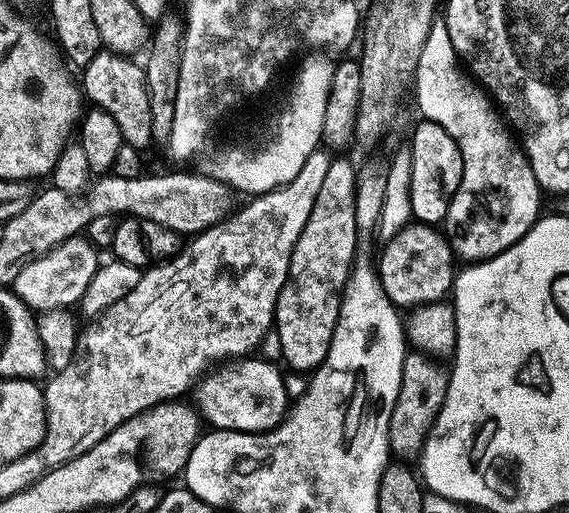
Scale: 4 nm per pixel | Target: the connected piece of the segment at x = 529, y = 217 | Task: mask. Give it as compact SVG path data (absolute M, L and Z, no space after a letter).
M435 17L430 25L428 40L424 40L424 48L420 51L420 64L416 64L412 94L415 99L418 97L421 117L440 124L452 136L452 140L458 145L460 156L463 157L463 178L451 200L445 219L450 224L450 249L459 259L466 258L462 260L470 264L496 257L520 241L534 227L540 217L538 209L542 206L544 194L532 172L526 152L516 141L511 127L504 121L487 91L464 69L452 44L452 36L448 36L445 17Z

